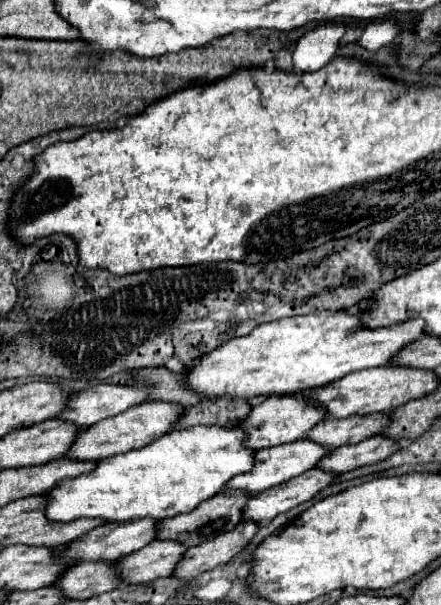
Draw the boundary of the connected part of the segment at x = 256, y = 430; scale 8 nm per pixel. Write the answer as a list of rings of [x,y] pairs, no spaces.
[[[286,395],[286,397],[266,397],[264,401],[262,399],[256,401],[248,419],[242,421],[242,427],[248,431],[246,445],[250,445],[252,449],[264,449],[304,439],[306,433],[310,433],[310,429],[324,419],[326,419],[326,409],[322,409],[322,405],[314,405],[304,397]]]

